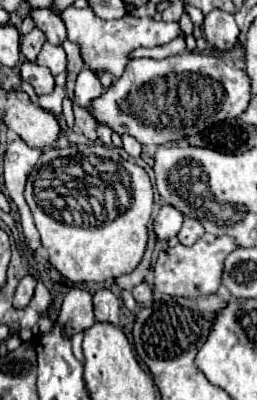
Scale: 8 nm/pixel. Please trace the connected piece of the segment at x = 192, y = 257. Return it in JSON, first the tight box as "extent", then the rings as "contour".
{"extent":[154,234,236,298],"contour":[[[204,234],[192,246],[174,246],[158,254],[154,264],[154,290],[170,296],[186,296],[186,298],[204,298],[214,294],[220,288],[224,258],[236,250],[236,242],[230,236],[214,236]]]}

